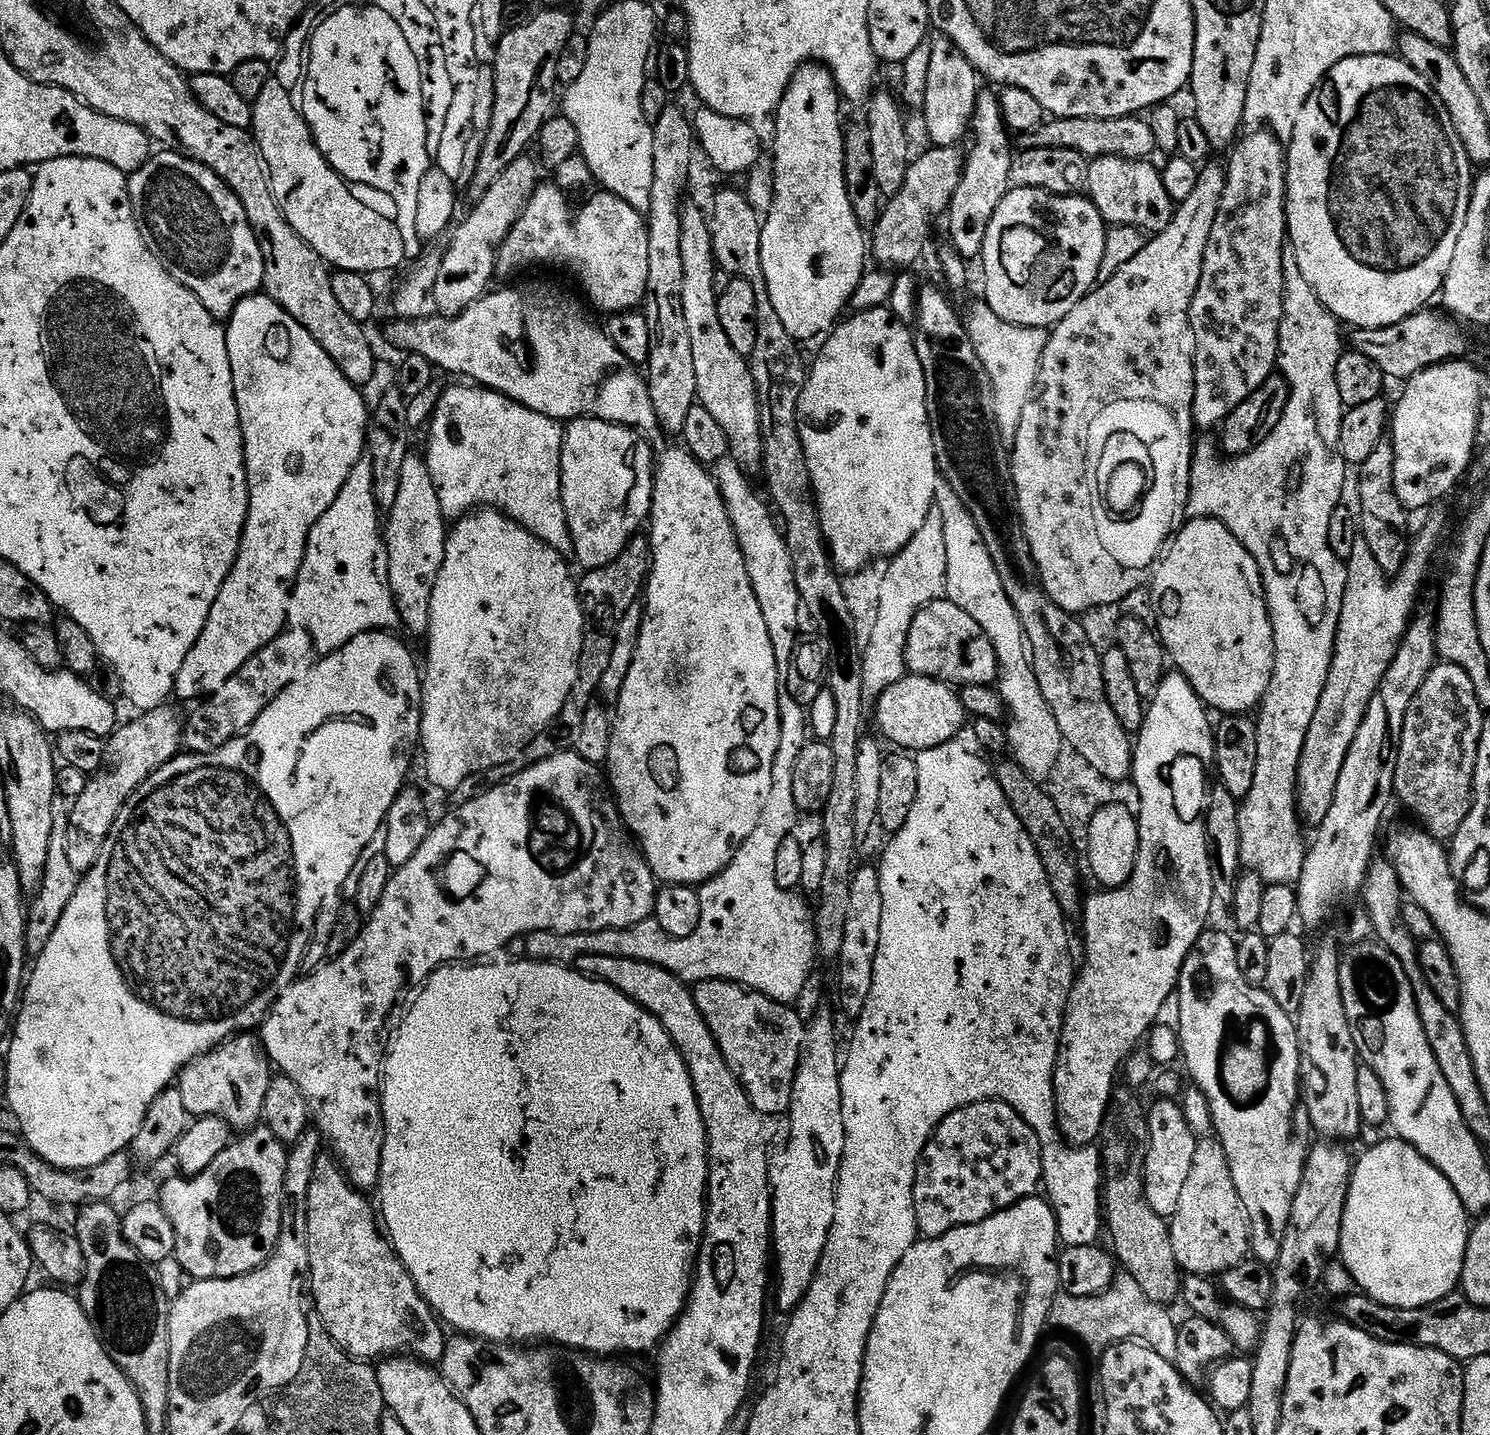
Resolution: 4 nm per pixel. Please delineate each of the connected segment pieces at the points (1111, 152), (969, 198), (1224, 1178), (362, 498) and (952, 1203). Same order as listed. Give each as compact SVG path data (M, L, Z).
M1123 116L1118 119L1086 119L1086 118L1070 118L1070 119L1049 119L1040 125L1034 132L1021 133L1019 147L1022 150L1036 148L1062 148L1074 149L1083 156L1095 158L1098 156L1120 156L1126 157L1128 160L1140 160L1151 157L1151 153L1155 153L1157 149L1153 130L1147 119L1140 116Z
M984 132L976 144L976 149L971 149L961 181L946 213L946 221L948 220L952 234L951 245L968 262L972 262L975 256L977 259L983 253L986 230L990 230L994 210L998 210L1002 198L1010 191L1012 184L1014 151L1012 152L1011 146L1004 140L991 140L991 134Z
M1197 1139L1193 1168L1186 1178L1177 1212L1170 1218L1176 1262L1185 1273L1216 1278L1249 1259L1250 1250L1232 1250L1232 1242L1244 1244L1242 1230L1236 1240L1232 1236L1232 1202L1237 1198L1230 1162L1219 1139Z
M368 458L361 459L356 464L354 470L350 474L350 478L340 491L336 501L330 506L330 510L326 510L326 514L322 516L315 527L312 528L312 534L308 539L308 550L304 555L304 566L300 571L299 577L294 585L292 594L292 603L294 605L295 615L300 615L298 620L299 627L309 632L312 641L316 643L317 653L327 654L338 651L342 646L346 646L354 638L358 638L358 634L366 634L367 632L379 632L381 630L395 629L395 624L401 623L400 610L396 605L396 596L392 593L392 583L390 582L390 558L388 557L388 541L385 533L382 531L382 512L380 516L380 508L376 505L376 496L378 496L376 469L373 461Z
M983 1100L960 1108L936 1128L924 1150L922 1175L916 1181L916 1220L925 1237L944 1236L950 1230L977 1224L995 1212L1005 1212L1019 1200L1037 1195L1044 1179L1044 1144L1041 1133L1031 1128L1004 1100Z

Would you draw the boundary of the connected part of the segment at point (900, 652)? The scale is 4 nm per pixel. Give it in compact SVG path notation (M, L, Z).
M935 504L918 534L889 561L890 574L882 586L880 620L868 655L861 659L865 699L877 699L880 694L907 675L905 650L914 618L928 604L941 599L947 591L949 559L946 546L943 511Z

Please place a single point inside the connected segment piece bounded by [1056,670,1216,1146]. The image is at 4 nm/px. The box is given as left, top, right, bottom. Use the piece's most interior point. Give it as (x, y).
(1135, 943)

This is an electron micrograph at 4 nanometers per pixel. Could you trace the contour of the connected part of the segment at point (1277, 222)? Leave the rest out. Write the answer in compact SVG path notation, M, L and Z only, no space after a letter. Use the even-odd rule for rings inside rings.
M1260 130L1264 132L1252 132L1249 136L1241 135L1235 141L1234 147L1231 149L1228 164L1226 163L1226 186L1222 194L1222 202L1218 214L1214 218L1214 226L1210 230L1210 242L1206 246L1206 254L1202 262L1202 278L1198 282L1198 290L1192 299L1190 306L1190 322L1194 330L1194 338L1196 339L1196 389L1194 390L1194 398L1192 399L1192 419L1195 427L1212 428L1223 425L1224 420L1238 406L1242 406L1242 402L1246 402L1246 398L1250 398L1250 394L1254 394L1254 390L1258 390L1258 386L1262 386L1262 382L1266 382L1266 378L1270 378L1277 371L1277 356L1279 354L1279 326L1280 320L1284 316L1284 298L1286 289L1284 289L1284 252L1286 256L1286 148L1280 140L1268 130Z

